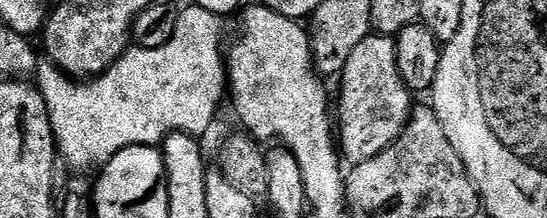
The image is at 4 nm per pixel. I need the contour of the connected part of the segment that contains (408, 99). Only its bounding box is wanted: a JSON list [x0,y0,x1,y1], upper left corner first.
[335,34,415,165]

